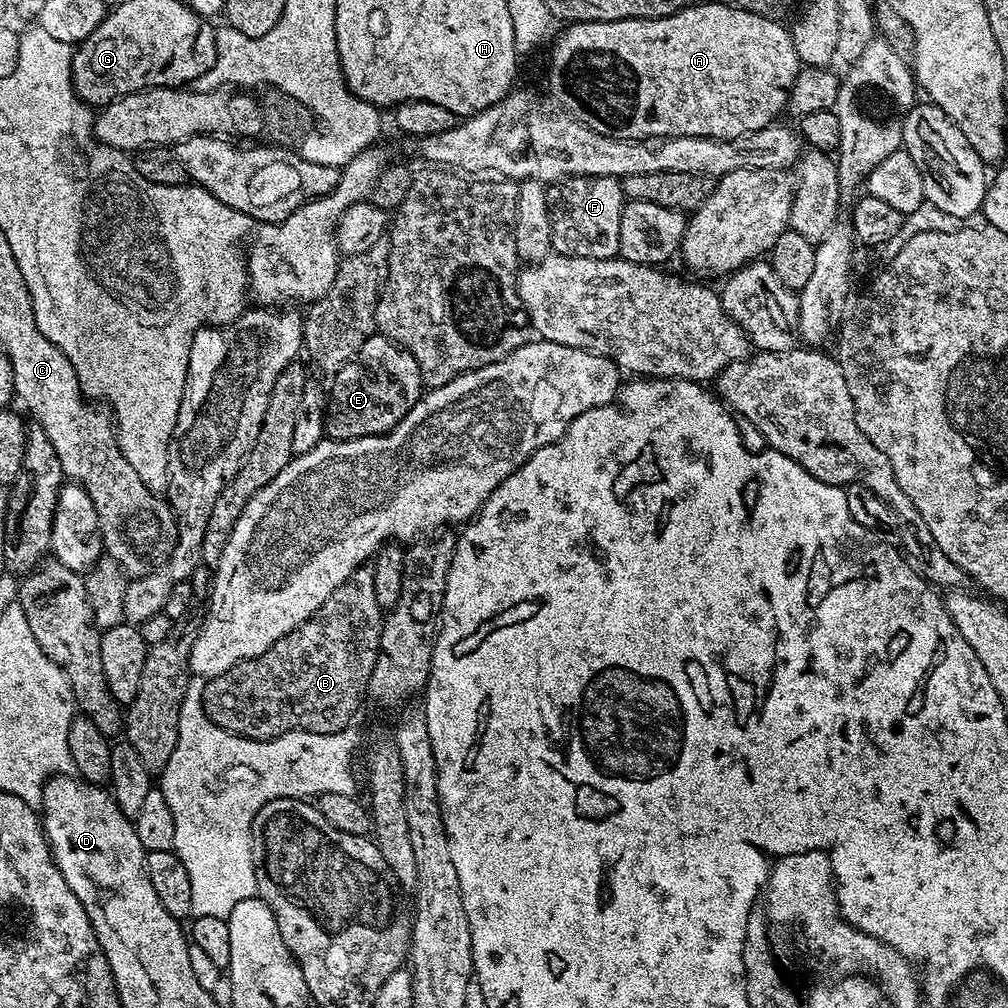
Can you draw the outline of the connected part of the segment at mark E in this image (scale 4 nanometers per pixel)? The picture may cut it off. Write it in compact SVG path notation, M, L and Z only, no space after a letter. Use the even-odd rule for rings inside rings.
M374 334L362 342L354 359L343 364L331 380L332 392L330 388L324 414L324 430L330 440L383 436L419 402L425 387L418 362L383 334Z

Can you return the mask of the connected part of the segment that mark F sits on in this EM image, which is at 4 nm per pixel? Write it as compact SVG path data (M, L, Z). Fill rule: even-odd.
M569 176L555 185L556 193L550 196L552 218L552 246L561 256L577 256L578 258L598 258L611 260L620 251L618 246L618 222L620 209L626 201L620 189L620 180L615 176Z

